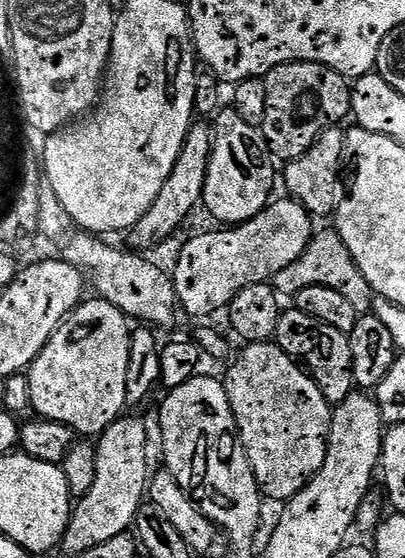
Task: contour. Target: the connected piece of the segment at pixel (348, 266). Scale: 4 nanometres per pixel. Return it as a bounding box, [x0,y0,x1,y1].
[271,228,375,316]

